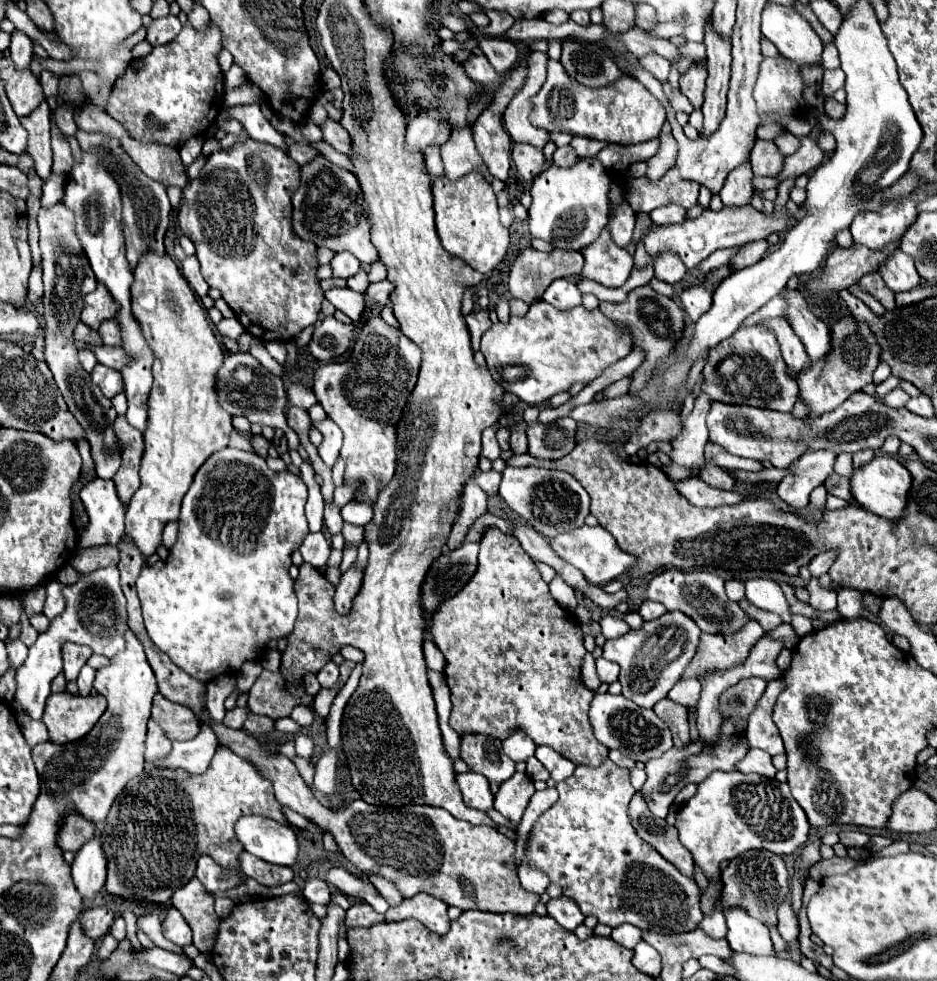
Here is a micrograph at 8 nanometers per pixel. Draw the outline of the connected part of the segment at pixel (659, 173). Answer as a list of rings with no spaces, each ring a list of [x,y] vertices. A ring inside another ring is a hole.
[[[669,123],[663,125],[661,135],[659,135],[659,151],[647,161],[647,179],[657,181],[661,179],[671,167],[675,167],[675,153],[677,153],[677,145],[675,139],[671,135],[671,127]]]

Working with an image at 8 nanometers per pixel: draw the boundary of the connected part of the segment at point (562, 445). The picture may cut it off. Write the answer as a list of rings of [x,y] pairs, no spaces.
[[[527,407],[523,413],[525,421],[531,425],[527,429],[531,457],[559,459],[571,453],[571,449],[575,447],[577,423],[571,417],[565,417],[565,419],[557,419],[551,425],[539,425],[537,415],[539,415],[537,407]]]

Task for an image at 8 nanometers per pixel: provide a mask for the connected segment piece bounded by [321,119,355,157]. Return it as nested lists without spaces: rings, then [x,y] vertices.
[[[327,119],[325,125],[321,127],[321,131],[323,131],[323,139],[325,139],[335,151],[339,151],[339,153],[343,153],[343,155],[347,155],[347,157],[353,157],[353,155],[355,155],[355,151],[351,149],[349,133],[347,133],[339,123]]]

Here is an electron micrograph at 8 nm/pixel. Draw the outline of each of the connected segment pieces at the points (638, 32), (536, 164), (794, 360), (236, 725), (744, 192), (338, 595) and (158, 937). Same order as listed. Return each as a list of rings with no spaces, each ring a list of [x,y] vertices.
[[[633,27],[629,33],[623,33],[621,39],[627,45],[627,49],[631,51],[631,55],[637,57],[637,59],[645,57],[651,51],[663,55],[669,61],[679,61],[681,59],[681,51],[679,51],[677,45],[673,45],[669,39],[653,37],[653,35],[649,35],[647,31],[643,31],[639,27]]]
[[[515,143],[513,151],[511,151],[511,157],[513,157],[513,163],[517,167],[517,173],[527,181],[533,181],[533,177],[539,175],[541,167],[545,163],[543,161],[543,151],[537,149],[537,147],[531,147],[531,145]]]
[[[785,317],[765,319],[765,321],[761,321],[761,325],[765,329],[771,329],[771,333],[775,333],[779,347],[781,347],[781,355],[783,355],[783,359],[785,359],[785,363],[793,375],[797,375],[801,369],[805,369],[809,365],[809,357],[803,349],[803,343],[793,333],[793,329]]]
[[[235,707],[235,709],[231,709],[231,711],[225,713],[223,723],[225,723],[227,727],[231,727],[231,729],[241,729],[243,723],[245,723],[245,719],[247,719],[247,711],[249,711],[247,707],[243,707],[243,709]]]
[[[749,163],[739,165],[737,169],[733,169],[721,189],[721,201],[725,205],[737,205],[737,207],[745,207],[751,203],[753,197],[753,171]]]
[[[351,565],[351,567],[343,573],[341,583],[337,585],[337,591],[335,591],[335,609],[337,609],[337,613],[347,615],[347,613],[351,611],[353,599],[355,599],[355,595],[359,593],[361,583],[363,583],[363,569]]]
[[[149,913],[149,915],[143,915],[137,919],[137,927],[157,945],[157,947],[163,947],[163,949],[168,951],[173,951],[175,953],[183,953],[184,951],[181,947],[173,945],[171,941],[167,941],[161,933],[161,921],[155,913]]]

